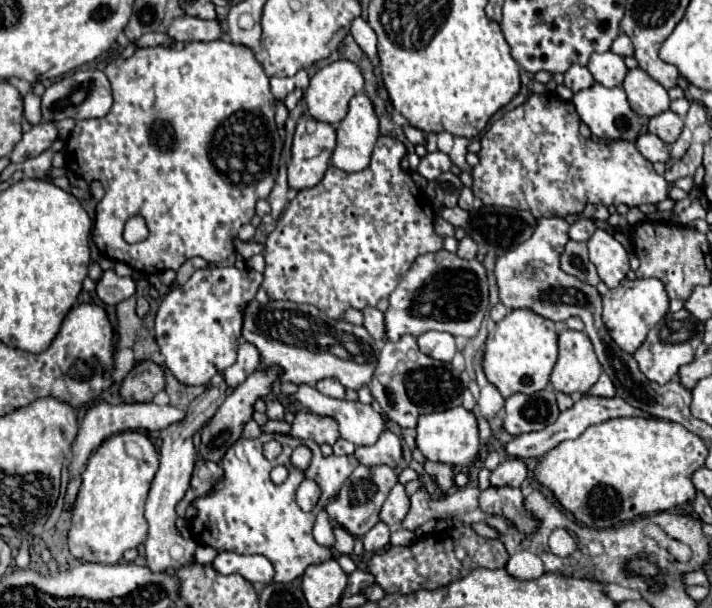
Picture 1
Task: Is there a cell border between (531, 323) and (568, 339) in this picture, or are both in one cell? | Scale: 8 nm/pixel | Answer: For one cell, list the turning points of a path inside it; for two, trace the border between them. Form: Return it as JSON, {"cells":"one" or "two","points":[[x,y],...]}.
{"cells":"two","points":[[550,386],[550,374],[552,373],[552,370],[554,369],[556,362],[558,361],[558,334],[559,331],[562,329],[562,326]]}

